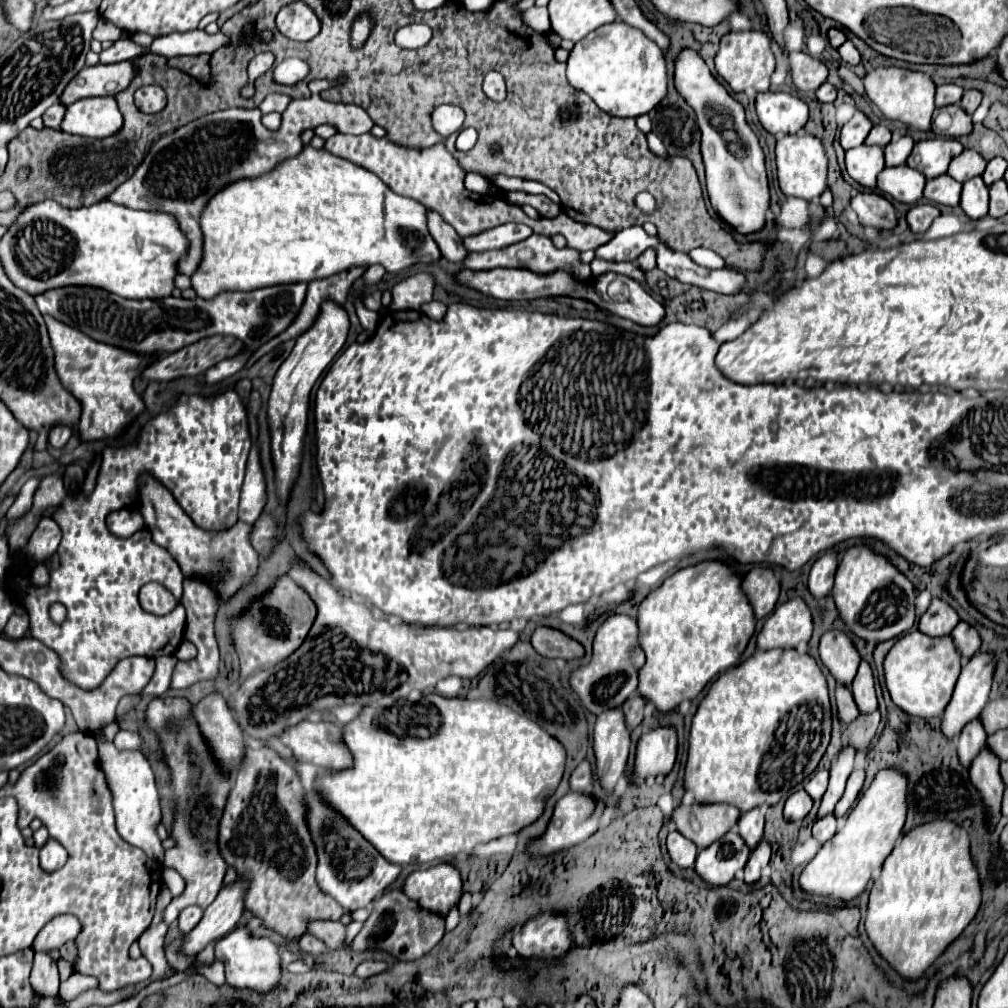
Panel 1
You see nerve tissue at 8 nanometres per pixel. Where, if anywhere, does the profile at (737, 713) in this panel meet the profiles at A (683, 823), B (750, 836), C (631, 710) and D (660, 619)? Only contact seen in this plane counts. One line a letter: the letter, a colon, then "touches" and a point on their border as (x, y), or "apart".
A: touches (719, 803)
B: touches (752, 809)
C: apart
D: touches (725, 670)

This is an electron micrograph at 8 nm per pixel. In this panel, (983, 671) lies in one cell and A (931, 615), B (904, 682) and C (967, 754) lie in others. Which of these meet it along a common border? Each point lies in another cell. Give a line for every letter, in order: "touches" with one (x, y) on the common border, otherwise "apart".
A: apart
B: touches (953, 690)
C: touches (965, 724)

